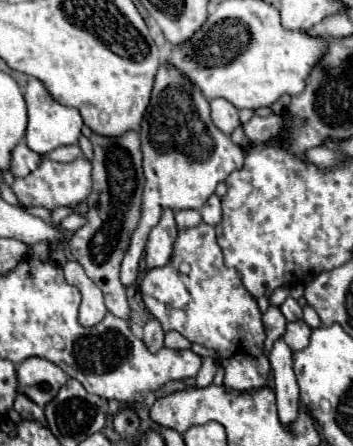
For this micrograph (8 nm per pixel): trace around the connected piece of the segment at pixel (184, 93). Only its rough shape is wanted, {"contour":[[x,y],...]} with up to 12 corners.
{"contour":[[159,68],[141,122],[137,280],[165,208],[201,208],[245,162],[179,70]]}

